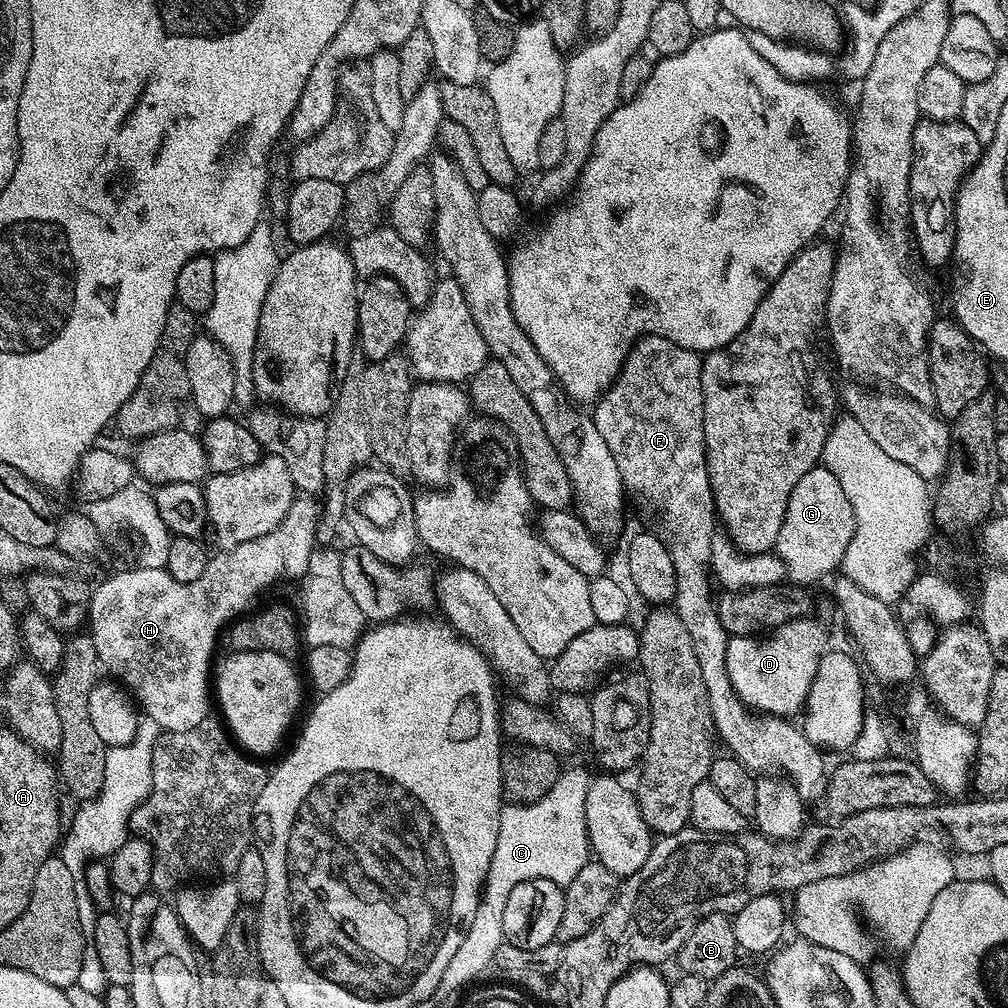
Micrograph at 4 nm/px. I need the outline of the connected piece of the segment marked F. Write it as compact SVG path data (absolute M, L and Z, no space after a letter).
M644 336L633 344L628 352L628 357L624 360L622 370L616 376L613 384L600 395L599 400L595 401L594 408L596 412L591 413L592 421L598 426L598 434L602 434L603 440L606 442L610 454L614 454L614 462L618 462L618 470L622 474L622 482L625 489L629 493L632 492L636 496L641 496L648 503L648 508L652 512L656 512L656 520L660 523L659 531L662 533L663 539L670 550L670 558L674 562L674 574L678 578L678 586L676 587L676 599L674 601L674 610L678 614L678 618L682 618L682 626L686 626L686 630L690 633L690 642L694 642L694 654L698 654L698 666L702 666L702 679L706 681L706 694L708 695L708 705L710 706L710 714L712 715L712 726L715 735L724 742L728 748L727 751L736 759L741 760L744 765L751 768L753 773L764 774L768 767L773 764L776 768L781 768L783 775L791 780L796 788L796 793L804 802L810 800L819 801L824 795L825 787L828 783L829 773L824 772L824 756L825 753L816 745L811 744L807 736L799 727L792 725L791 719L782 716L769 716L767 714L754 714L753 709L747 704L743 704L738 698L738 694L732 689L732 683L728 677L726 670L726 648L728 646L729 634L727 629L722 626L722 618L717 601L712 600L712 588L714 589L714 577L710 571L710 554L712 553L712 539L718 535L718 517L716 515L716 503L712 497L712 487L710 486L710 478L708 477L708 459L704 453L704 399L702 398L702 370L700 365L701 357L695 352L686 350L682 346L678 346L674 342L670 342L661 336Z

